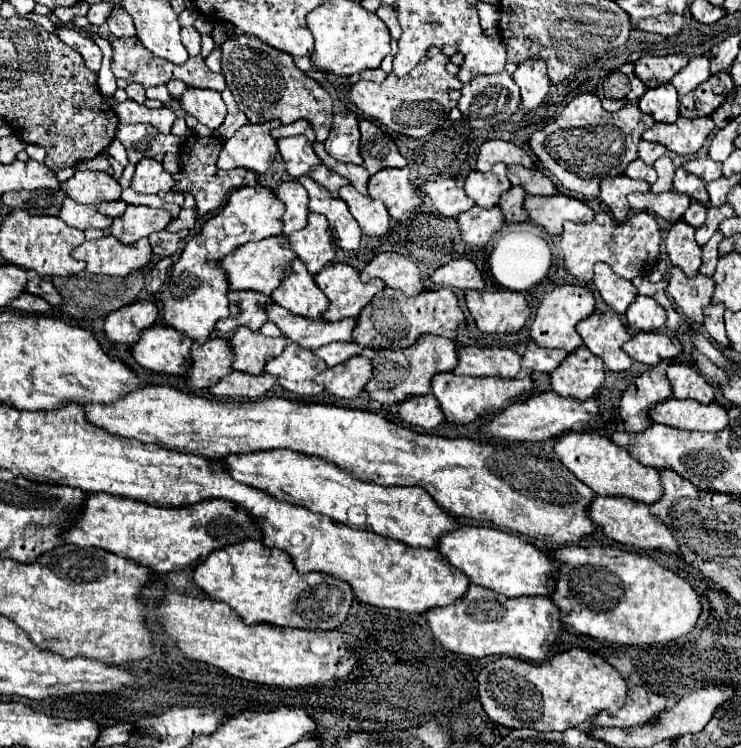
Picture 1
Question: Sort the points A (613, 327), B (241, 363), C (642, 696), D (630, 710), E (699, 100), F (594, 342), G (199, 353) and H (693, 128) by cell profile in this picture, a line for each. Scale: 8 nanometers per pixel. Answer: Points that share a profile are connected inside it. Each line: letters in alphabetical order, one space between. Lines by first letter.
A F
B
C D
E
G
H

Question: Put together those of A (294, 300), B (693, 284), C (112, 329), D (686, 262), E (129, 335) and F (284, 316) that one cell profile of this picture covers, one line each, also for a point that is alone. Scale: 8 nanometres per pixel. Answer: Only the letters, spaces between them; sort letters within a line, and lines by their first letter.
A
B
C E
D
F

